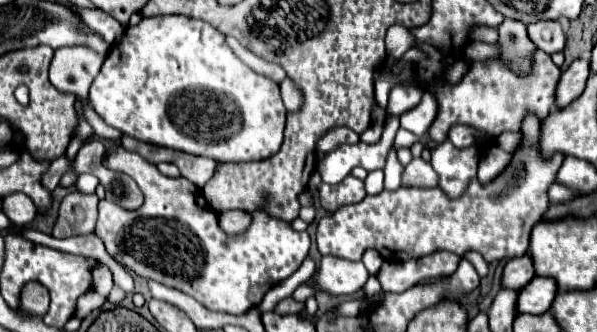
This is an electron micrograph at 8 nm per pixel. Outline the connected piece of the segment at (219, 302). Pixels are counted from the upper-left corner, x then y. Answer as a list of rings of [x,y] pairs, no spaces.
[[[121,145],[109,147],[103,157],[103,163],[113,171],[131,175],[145,195],[145,203],[137,211],[127,211],[106,199],[99,201],[95,233],[103,239],[107,251],[113,255],[113,259],[117,263],[125,265],[127,269],[135,271],[137,275],[141,275],[145,279],[159,281],[169,287],[175,287],[175,289],[191,295],[193,299],[197,299],[201,305],[205,305],[211,311],[225,311],[225,313],[241,315],[241,313],[249,311],[251,307],[257,307],[261,303],[263,295],[273,285],[291,277],[309,253],[311,239],[309,239],[307,231],[299,233],[291,227],[291,223],[285,223],[277,217],[269,217],[263,209],[257,209],[251,213],[251,217],[253,217],[251,227],[245,229],[245,233],[227,235],[219,227],[217,213],[205,201],[201,189],[197,193],[197,187],[191,181],[187,181],[185,177],[171,179],[171,177],[161,175],[155,165],[147,163],[137,153],[125,151]]]

